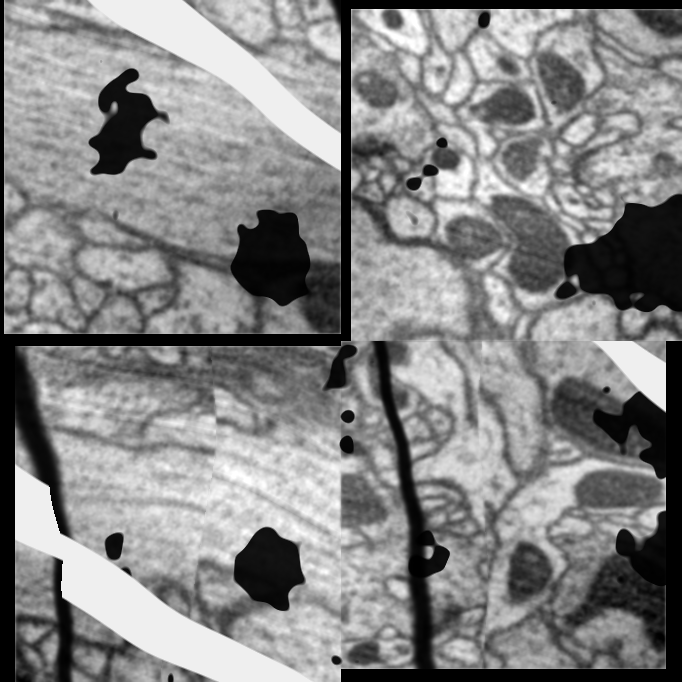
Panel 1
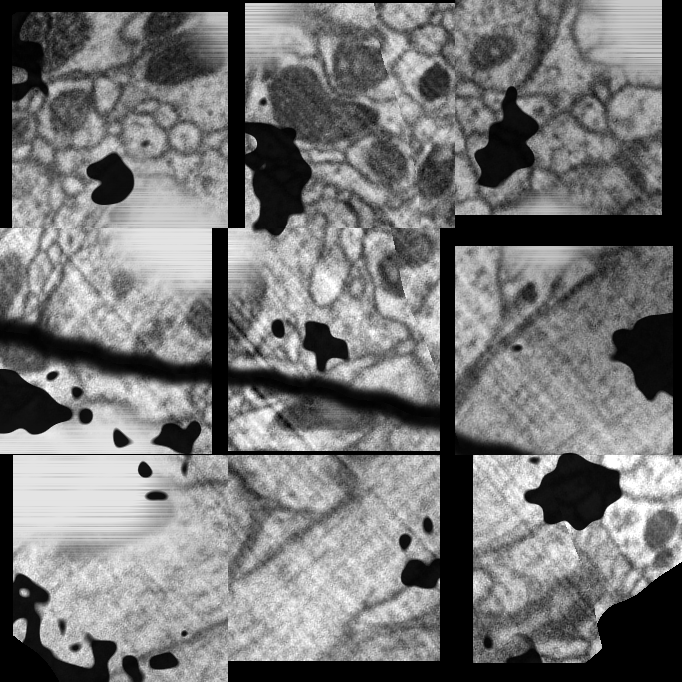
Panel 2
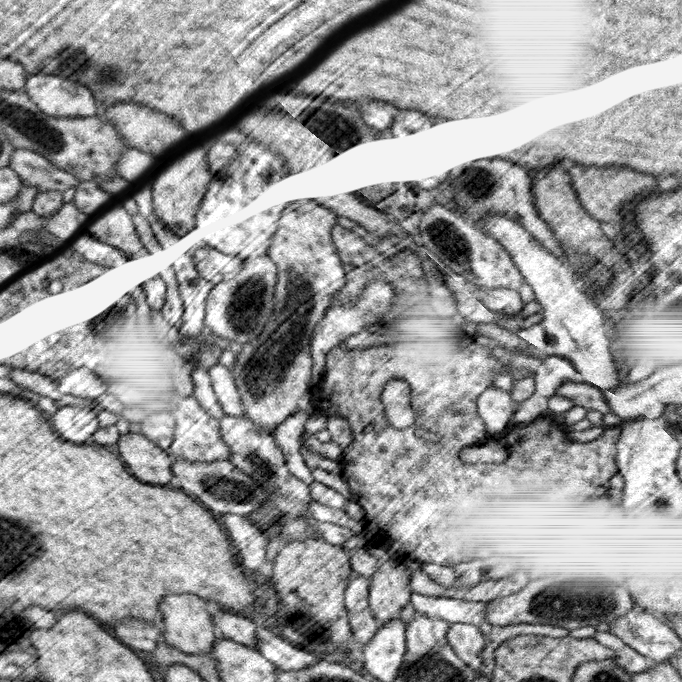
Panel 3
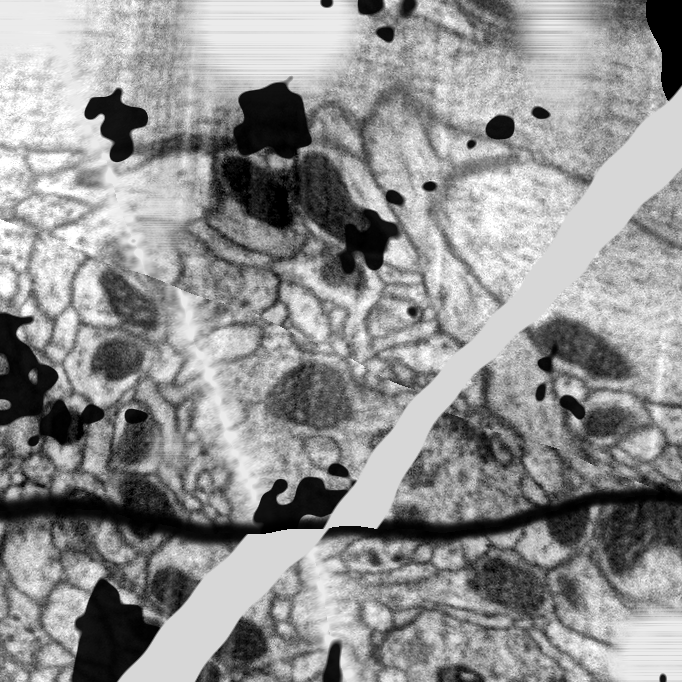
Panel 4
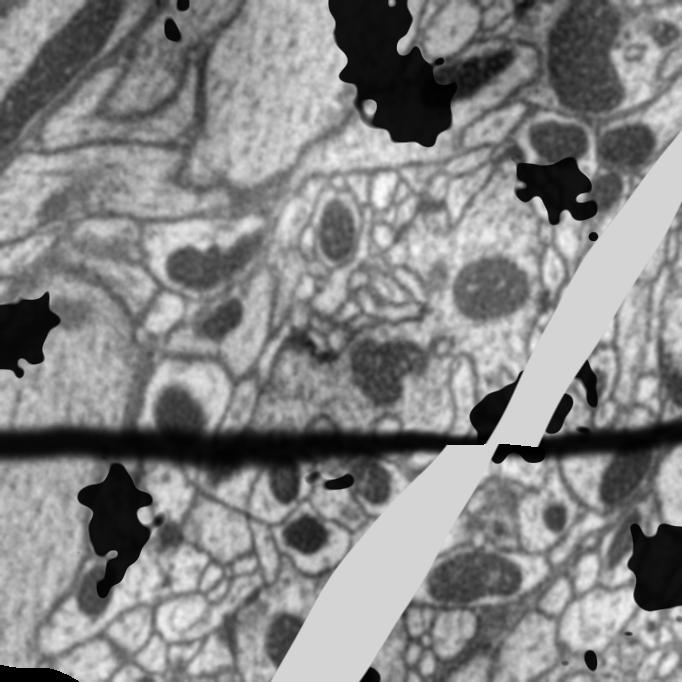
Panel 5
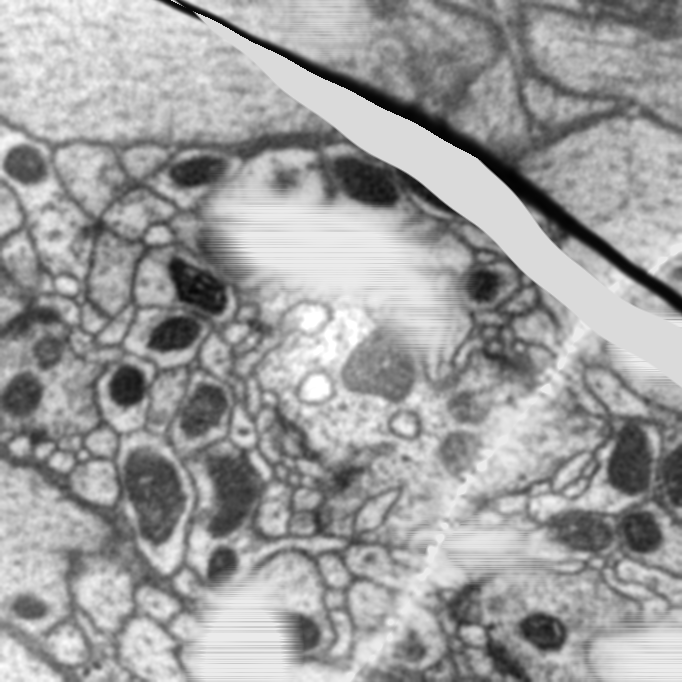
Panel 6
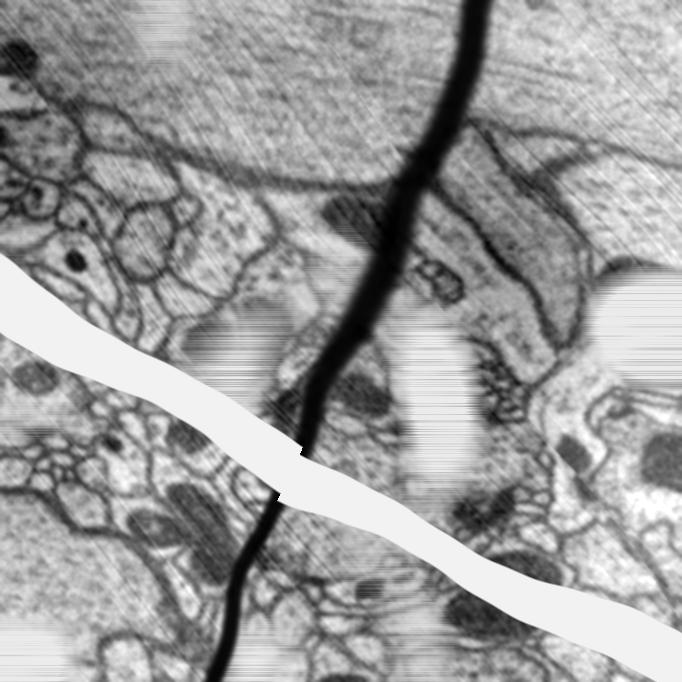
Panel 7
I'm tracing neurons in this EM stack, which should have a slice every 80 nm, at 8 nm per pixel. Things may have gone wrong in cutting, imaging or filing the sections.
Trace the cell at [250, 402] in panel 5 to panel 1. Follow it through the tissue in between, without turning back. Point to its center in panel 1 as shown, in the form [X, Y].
[676, 68]

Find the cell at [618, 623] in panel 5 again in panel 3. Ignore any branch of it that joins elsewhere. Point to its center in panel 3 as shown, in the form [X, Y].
[252, 681]

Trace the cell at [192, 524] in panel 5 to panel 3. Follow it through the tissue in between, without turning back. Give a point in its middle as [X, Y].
[178, 190]

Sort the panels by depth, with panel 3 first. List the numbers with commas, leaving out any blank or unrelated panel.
3, 7, 1, 2, 4, 6, 5

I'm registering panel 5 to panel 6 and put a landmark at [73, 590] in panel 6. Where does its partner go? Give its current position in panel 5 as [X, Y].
[532, 673]

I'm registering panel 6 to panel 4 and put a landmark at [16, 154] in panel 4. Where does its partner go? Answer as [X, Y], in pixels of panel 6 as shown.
[99, 149]

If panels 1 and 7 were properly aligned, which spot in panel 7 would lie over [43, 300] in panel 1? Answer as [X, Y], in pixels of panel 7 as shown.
[66, 214]

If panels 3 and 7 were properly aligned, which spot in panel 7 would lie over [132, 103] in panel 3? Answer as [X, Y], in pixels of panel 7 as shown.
[81, 97]

